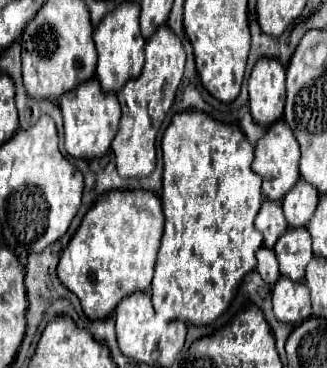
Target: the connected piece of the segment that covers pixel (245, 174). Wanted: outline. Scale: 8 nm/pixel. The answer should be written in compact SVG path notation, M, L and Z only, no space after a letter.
M203 111L175 113L165 129L163 141L163 211L165 233L157 255L155 277L151 283L155 313L163 319L183 319L193 325L213 323L231 303L241 279L255 269L255 251L263 237L255 227L255 217L263 203L261 179L253 173L253 145L247 143L239 123L221 123Z

